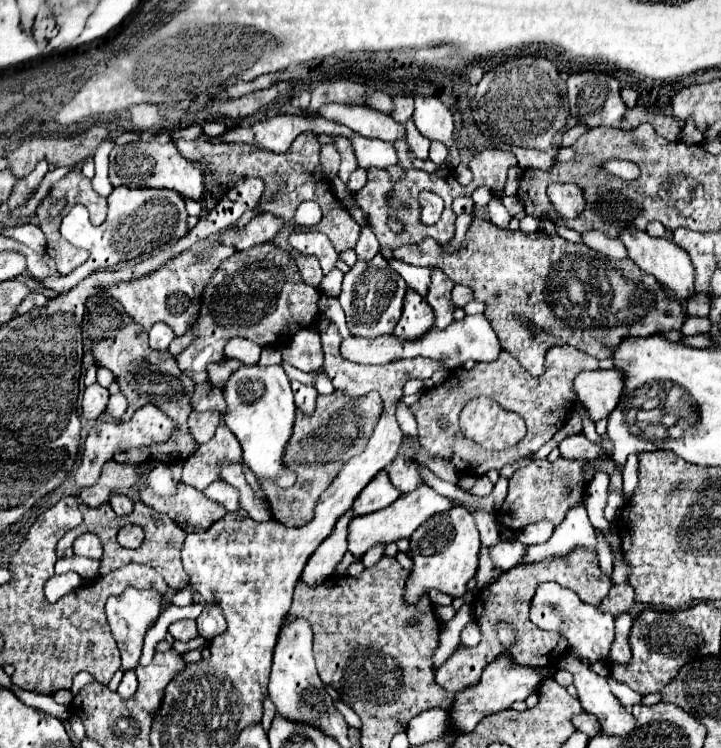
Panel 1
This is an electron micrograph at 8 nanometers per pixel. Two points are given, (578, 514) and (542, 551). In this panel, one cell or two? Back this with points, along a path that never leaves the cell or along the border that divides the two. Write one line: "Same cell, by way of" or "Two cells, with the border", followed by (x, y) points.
Same cell, by way of (575, 533)

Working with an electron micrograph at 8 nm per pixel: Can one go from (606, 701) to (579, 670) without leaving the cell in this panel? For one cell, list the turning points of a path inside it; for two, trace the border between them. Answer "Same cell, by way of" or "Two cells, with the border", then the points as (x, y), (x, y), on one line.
Same cell, by way of (593, 684)

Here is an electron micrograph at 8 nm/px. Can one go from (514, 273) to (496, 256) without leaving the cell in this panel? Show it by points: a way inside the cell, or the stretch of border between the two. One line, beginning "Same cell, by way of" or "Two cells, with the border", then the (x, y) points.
Same cell, by way of (505, 264)

